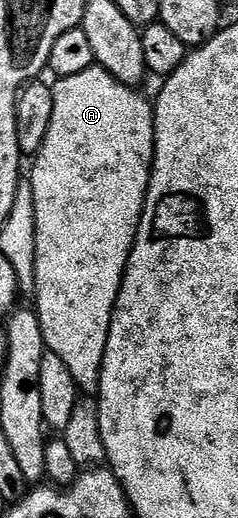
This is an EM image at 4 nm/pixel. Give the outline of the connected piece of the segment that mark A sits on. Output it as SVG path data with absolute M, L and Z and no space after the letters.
M93 65L85 72L77 72L77 76L60 78L54 83L53 120L49 124L49 132L45 136L45 144L35 155L35 162L29 179L33 190L33 208L36 216L36 252L35 252L35 287L33 291L33 309L39 316L43 345L48 351L56 353L71 373L78 389L83 392L98 391L101 380L101 364L105 356L105 344L111 327L111 313L115 310L115 301L123 283L123 273L127 270L127 261L139 231L139 221L143 215L143 205L147 199L147 185L151 179L151 163L155 160L155 116L150 101L146 102L138 93L138 89L121 84L112 78L107 70Z

